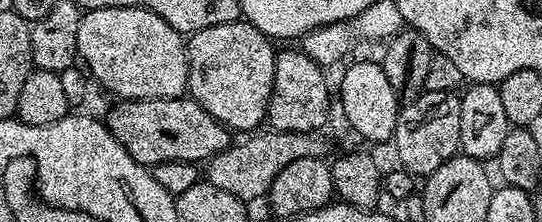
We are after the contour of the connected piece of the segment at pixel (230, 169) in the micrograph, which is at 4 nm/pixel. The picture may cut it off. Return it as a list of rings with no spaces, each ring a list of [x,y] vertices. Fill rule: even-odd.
[[[265,132],[250,136],[245,139],[250,141],[245,141],[242,145],[230,144],[228,149],[210,157],[203,169],[209,184],[228,191],[230,195],[235,195],[243,202],[259,199],[268,194],[275,175],[279,175],[279,171],[283,171],[287,163],[304,157],[325,157],[328,154],[328,143],[317,133]]]

